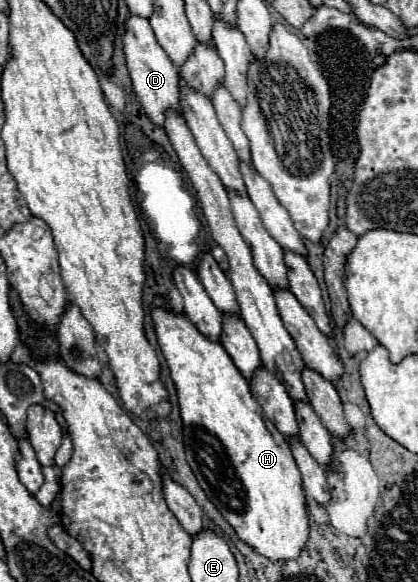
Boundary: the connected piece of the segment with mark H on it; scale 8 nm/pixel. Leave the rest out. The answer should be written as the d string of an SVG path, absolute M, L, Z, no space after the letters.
M153 308L151 318L155 324L157 342L177 388L187 462L199 486L225 516L225 520L235 528L239 540L247 542L251 548L273 562L297 558L307 542L309 518L305 510L301 474L291 456L287 438L281 438L281 432L265 418L261 406L251 396L249 382L237 370L221 342L203 336L185 314L177 314L165 308Z

